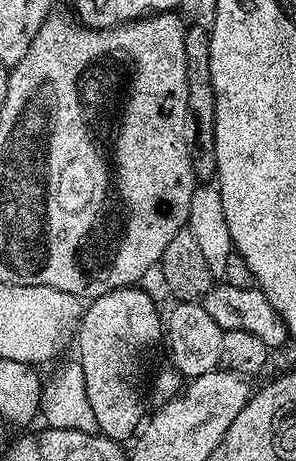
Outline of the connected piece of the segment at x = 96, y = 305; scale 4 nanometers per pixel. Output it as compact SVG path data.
M123 287L121 289L115 289L113 292L102 294L99 298L92 299L88 306L84 309L84 313L80 318L79 328L76 330L75 337L75 349L77 348L79 354L77 354L77 361L82 364L82 371L85 374L85 386L86 395L89 398L89 404L92 405L93 414L97 419L97 424L99 426L98 431L103 434L104 437L113 439L118 442L126 442L128 439L130 441L140 429L142 422L145 418L145 413L143 414L143 376L145 374L145 364L147 362L147 354L149 350L153 349L158 340L163 336L163 316L162 313L159 314L159 310L154 302L154 300L143 290L142 287Z

